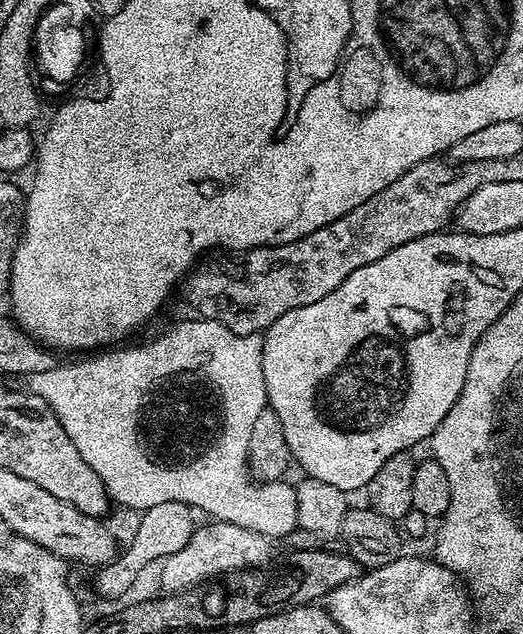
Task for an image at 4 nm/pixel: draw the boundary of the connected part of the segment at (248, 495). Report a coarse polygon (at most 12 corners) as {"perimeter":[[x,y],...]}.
{"perimeter":[[215,320],[28,377],[113,503],[282,538],[262,336]]}

